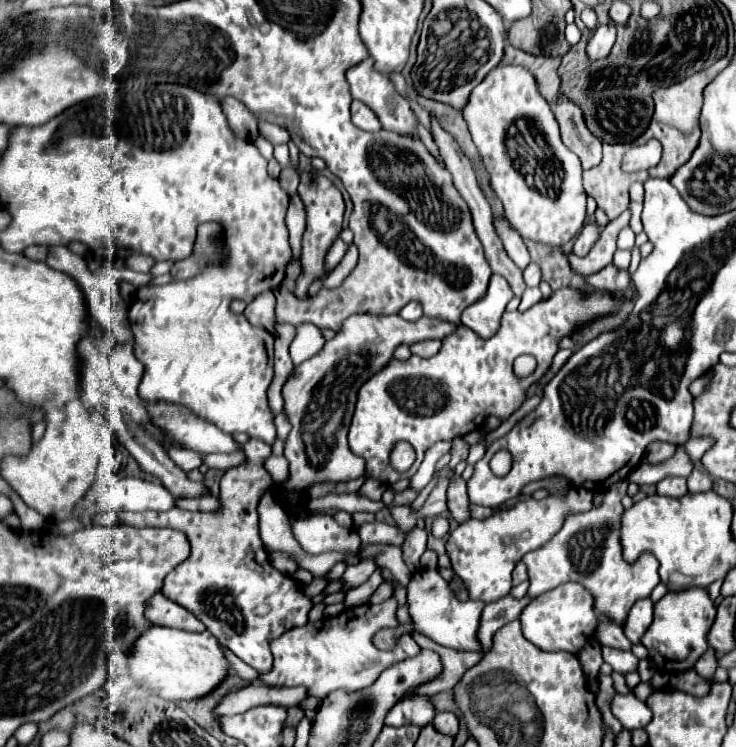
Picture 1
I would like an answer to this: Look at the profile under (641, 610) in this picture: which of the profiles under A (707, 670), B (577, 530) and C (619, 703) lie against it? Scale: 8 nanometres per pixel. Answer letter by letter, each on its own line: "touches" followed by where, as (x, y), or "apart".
A: apart
B: touches (632, 606)
C: apart

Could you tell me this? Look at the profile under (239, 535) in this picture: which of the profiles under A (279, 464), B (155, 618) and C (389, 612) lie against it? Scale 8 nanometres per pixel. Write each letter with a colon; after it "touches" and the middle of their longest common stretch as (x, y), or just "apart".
A: touches (268, 470)
B: touches (184, 608)
C: touches (276, 638)

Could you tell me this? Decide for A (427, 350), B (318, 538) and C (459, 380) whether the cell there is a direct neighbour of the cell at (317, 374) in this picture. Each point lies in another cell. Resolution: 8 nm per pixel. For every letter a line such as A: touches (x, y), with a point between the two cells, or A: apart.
A: touches (425, 340)
B: touches (301, 516)
C: touches (353, 413)

